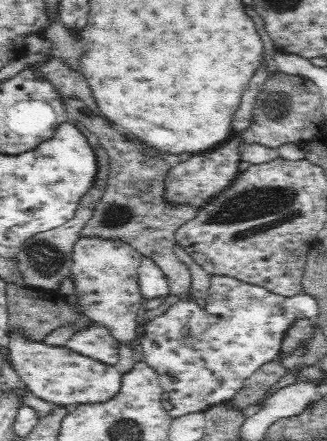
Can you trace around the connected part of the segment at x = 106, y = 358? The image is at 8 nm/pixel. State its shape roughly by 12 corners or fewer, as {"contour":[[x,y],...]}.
{"contour":[[93,323],[66,347],[107,365],[119,362],[119,342]]}

